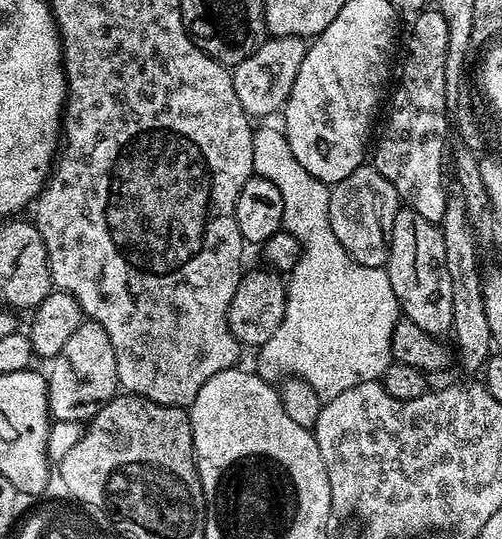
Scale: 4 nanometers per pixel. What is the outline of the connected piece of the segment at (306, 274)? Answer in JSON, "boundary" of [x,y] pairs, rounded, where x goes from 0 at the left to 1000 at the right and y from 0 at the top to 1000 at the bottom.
{"boundary":[[[540,228],[518,230],[524,234],[518,239],[514,234],[504,245],[506,327],[536,332],[536,340],[560,354],[560,369],[568,377],[564,425],[596,445],[600,468],[596,484],[580,497],[568,521],[572,560],[560,607],[544,614],[544,629],[514,642],[512,690],[526,707],[542,711],[570,699],[616,711],[637,744],[649,748],[679,733],[679,725],[695,725],[695,718],[761,701],[783,668],[779,631],[787,601],[799,594],[795,557],[791,547],[783,547],[783,525],[775,525],[769,497],[727,495],[711,488],[691,471],[687,458],[671,451],[671,436],[663,436],[663,421],[655,414],[655,345],[616,325],[616,317],[592,302],[592,288],[584,288],[576,273],[570,245],[532,230]]]}

